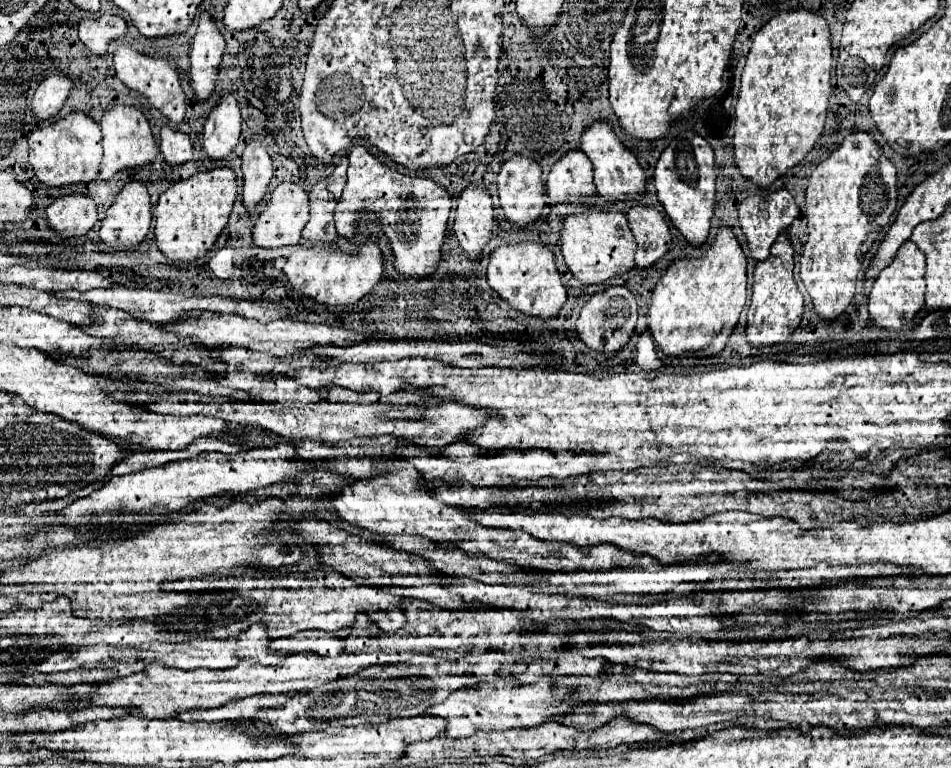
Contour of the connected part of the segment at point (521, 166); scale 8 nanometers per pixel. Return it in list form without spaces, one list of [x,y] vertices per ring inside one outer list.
[[[514,155],[510,161],[506,161],[498,173],[498,197],[500,197],[500,207],[504,209],[506,221],[510,225],[524,229],[524,227],[532,225],[534,221],[538,221],[542,217],[542,207],[546,205],[540,165],[522,155]]]

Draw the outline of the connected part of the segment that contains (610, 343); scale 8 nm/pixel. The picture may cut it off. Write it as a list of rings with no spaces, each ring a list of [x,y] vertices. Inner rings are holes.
[[[608,287],[604,293],[592,295],[592,299],[584,305],[578,323],[576,323],[576,337],[586,343],[588,349],[600,351],[606,359],[612,359],[620,349],[626,347],[628,339],[636,331],[638,307],[634,295],[626,287]]]

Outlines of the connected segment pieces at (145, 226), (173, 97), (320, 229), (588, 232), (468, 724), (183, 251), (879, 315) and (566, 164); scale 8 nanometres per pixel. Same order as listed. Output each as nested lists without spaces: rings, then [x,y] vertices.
[[[132,181],[122,187],[114,205],[100,225],[100,241],[112,251],[130,251],[140,245],[150,229],[150,195],[144,183]]]
[[[124,45],[124,47],[116,49],[114,69],[116,69],[118,79],[128,89],[138,91],[140,95],[144,95],[148,99],[148,103],[162,113],[162,117],[166,117],[172,123],[180,123],[184,119],[184,113],[186,113],[184,91],[180,87],[178,71],[174,69],[174,59],[168,59],[168,57],[146,57],[146,55],[140,55],[138,51],[134,51],[132,47]]]
[[[342,157],[334,173],[320,183],[314,185],[310,191],[310,221],[306,223],[302,237],[310,243],[336,243],[338,233],[334,229],[334,209],[340,201],[342,189],[346,185],[346,169],[348,159]]]
[[[578,207],[582,209],[580,215],[570,215],[564,219],[562,225],[562,255],[566,261],[568,271],[582,283],[582,285],[602,285],[612,277],[620,277],[634,269],[634,253],[636,253],[636,239],[628,227],[626,215],[618,211],[604,213],[600,207]]]
[[[542,677],[534,685],[514,685],[512,679],[498,679],[498,681],[482,681],[476,687],[454,691],[446,701],[432,705],[426,715],[446,719],[446,737],[462,739],[470,737],[476,731],[504,731],[514,727],[536,727],[554,715],[568,713],[576,703],[554,703],[552,691],[552,677]]]
[[[216,167],[186,181],[172,183],[168,191],[160,195],[160,201],[154,209],[154,239],[158,243],[158,249],[170,261],[180,265],[190,265],[200,259],[222,235],[222,229],[226,227],[232,205],[236,201],[236,189],[236,175],[230,167]]]
[[[906,241],[900,247],[892,265],[880,273],[880,277],[872,287],[868,301],[868,319],[880,329],[902,329],[904,325],[914,327],[914,317],[924,309],[924,293],[926,293],[924,271],[926,271],[924,253],[912,241]]]
[[[570,151],[564,159],[556,161],[546,187],[552,205],[576,203],[578,197],[596,195],[596,187],[592,183],[592,163],[584,151]]]

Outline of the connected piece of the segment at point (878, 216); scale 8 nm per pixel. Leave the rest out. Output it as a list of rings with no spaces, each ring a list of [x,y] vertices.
[[[854,131],[816,167],[808,181],[808,243],[800,259],[800,279],[812,297],[818,319],[836,321],[856,295],[856,281],[866,253],[896,213],[896,167],[884,157],[882,147],[872,141],[870,133]]]

